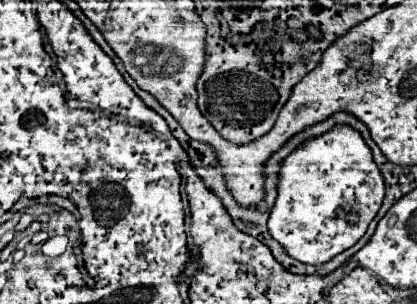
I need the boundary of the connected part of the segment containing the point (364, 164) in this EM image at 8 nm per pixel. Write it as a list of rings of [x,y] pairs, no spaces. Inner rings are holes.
[[[335,127],[307,141],[283,161],[277,191],[279,195],[269,217],[271,237],[279,241],[295,261],[321,265],[363,237],[383,203],[385,183],[361,135],[351,127]],[[339,209],[359,213],[359,227],[351,227],[343,217],[337,217],[335,213]]]

